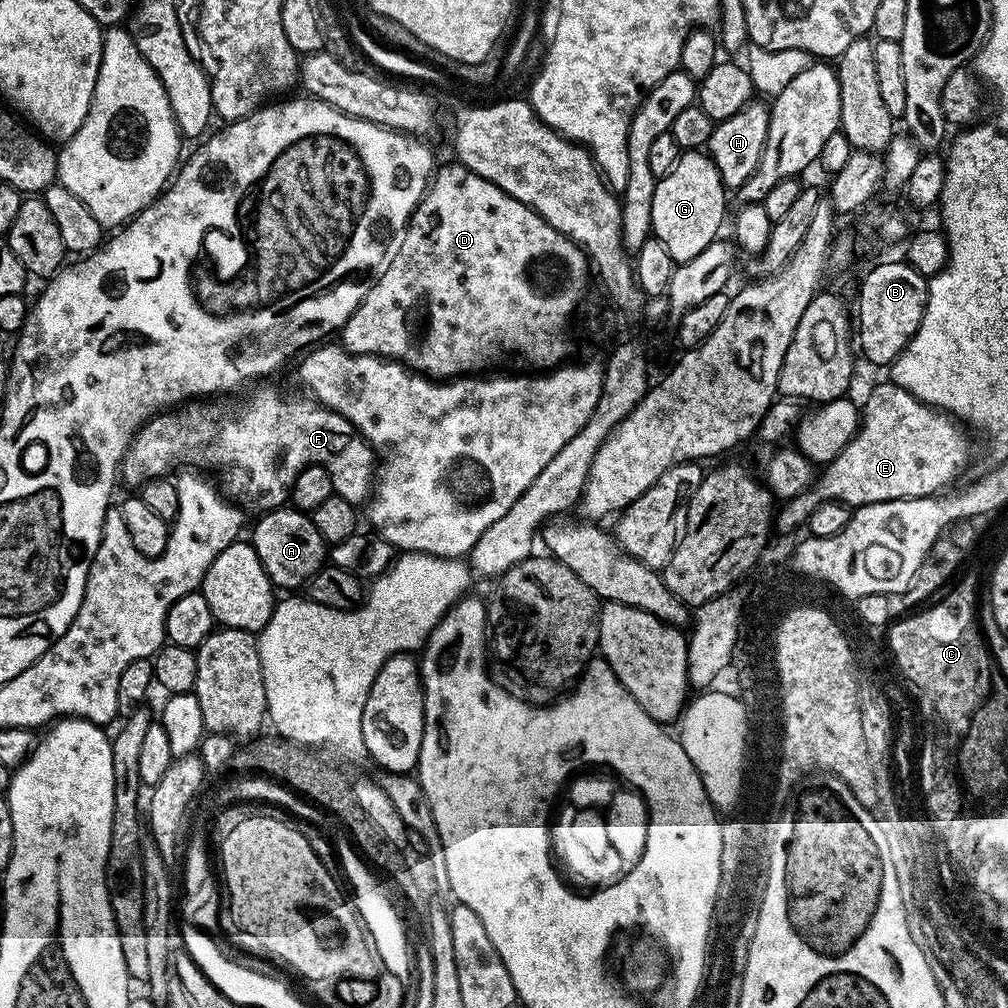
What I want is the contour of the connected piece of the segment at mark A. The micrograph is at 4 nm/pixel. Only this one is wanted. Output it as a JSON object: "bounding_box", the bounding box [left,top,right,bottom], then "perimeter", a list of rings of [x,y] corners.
{"bounding_box":[250,506,326,589],"perimeter":[[[281,506],[263,513],[257,520],[260,521],[252,528],[250,542],[277,589],[307,585],[313,574],[325,567],[326,545],[322,534],[318,534],[311,515],[291,506]]]}

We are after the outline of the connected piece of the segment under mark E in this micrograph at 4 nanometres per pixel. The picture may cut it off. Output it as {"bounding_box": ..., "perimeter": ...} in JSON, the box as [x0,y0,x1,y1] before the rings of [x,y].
{"bounding_box":[775,382,972,532],"perimeter":[[[891,382],[880,384],[869,394],[868,401],[862,404],[860,427],[856,429],[854,438],[845,446],[842,454],[835,456],[832,463],[823,469],[822,475],[808,491],[787,501],[783,505],[784,509],[775,513],[775,527],[784,532],[790,531],[791,528],[803,529],[810,514],[814,514],[817,506],[828,500],[839,500],[841,504],[859,506],[887,500],[913,500],[919,496],[943,493],[949,487],[947,484],[967,466],[968,459],[972,456],[972,440],[967,431],[969,432],[969,429],[956,417],[933,408],[930,404],[923,404],[902,386]]]}

